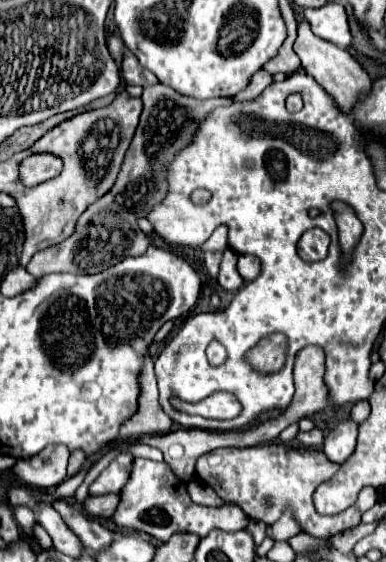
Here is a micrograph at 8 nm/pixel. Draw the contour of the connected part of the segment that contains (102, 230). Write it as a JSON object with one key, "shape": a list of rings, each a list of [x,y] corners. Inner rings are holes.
{"shape":[[[161,82],[159,86],[147,86],[143,90],[141,122],[125,154],[115,186],[103,198],[99,198],[99,202],[87,208],[87,212],[77,222],[75,234],[67,238],[67,242],[61,242],[59,246],[35,254],[31,262],[25,266],[27,272],[41,278],[51,272],[61,272],[61,262],[71,262],[71,274],[97,274],[109,266],[115,266],[127,256],[143,254],[149,248],[149,238],[137,224],[137,220],[141,218],[141,212],[137,210],[153,210],[153,206],[157,206],[167,196],[165,168],[169,172],[169,164],[193,140],[195,128],[207,118],[207,114],[213,108],[231,104],[231,98],[187,98],[175,94],[175,90],[163,86]]]}

